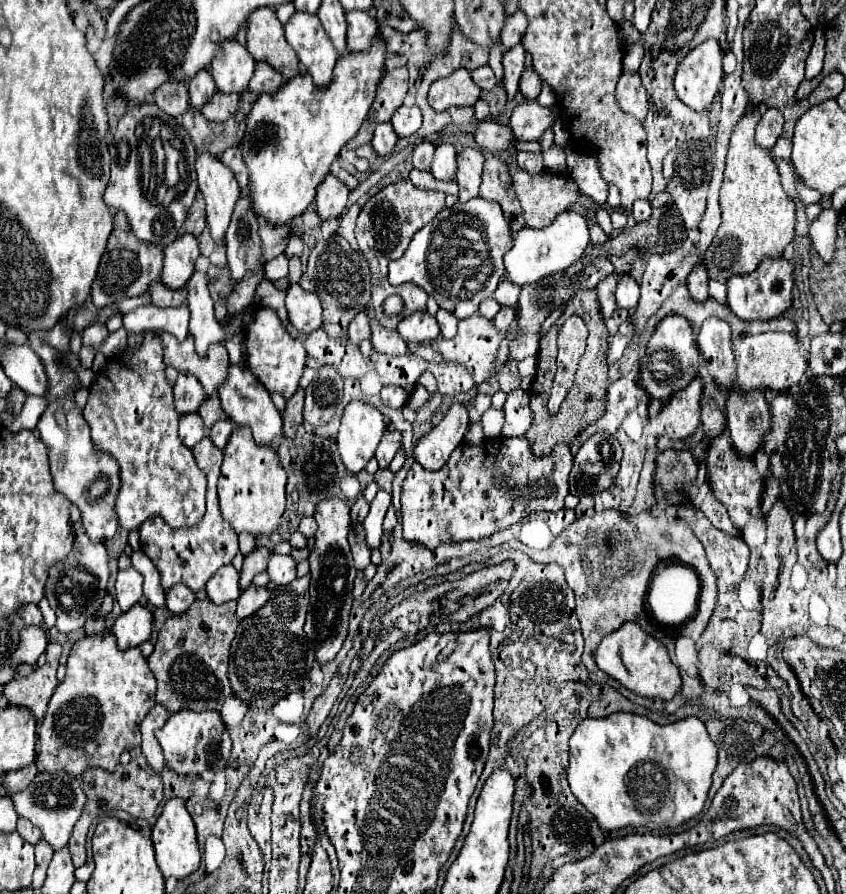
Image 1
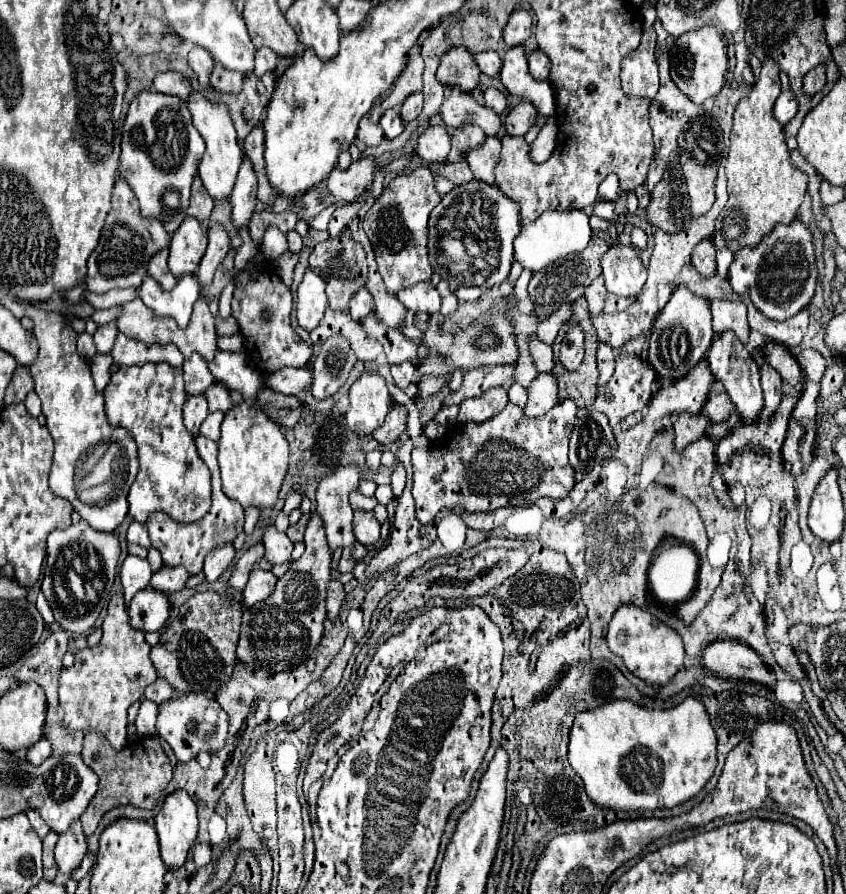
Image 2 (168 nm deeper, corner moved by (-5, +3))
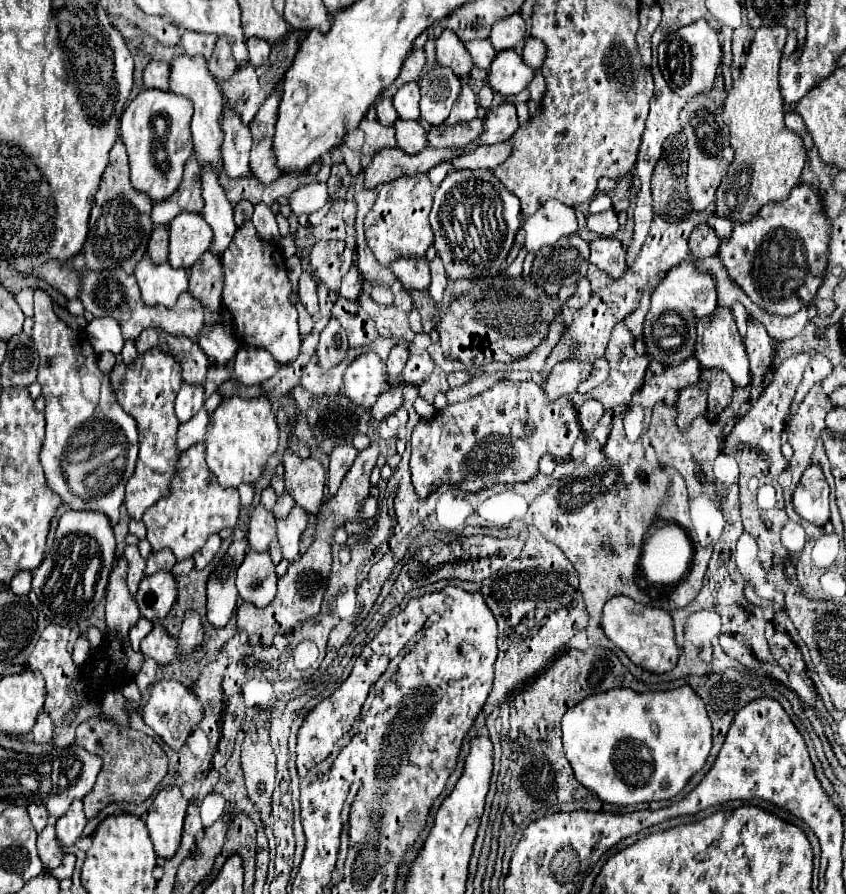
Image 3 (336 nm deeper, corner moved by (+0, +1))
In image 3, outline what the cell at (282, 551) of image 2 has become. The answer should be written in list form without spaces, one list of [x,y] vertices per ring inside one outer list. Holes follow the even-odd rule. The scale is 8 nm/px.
[[[258,504],[252,514],[250,514],[250,522],[248,522],[248,544],[250,548],[264,552],[266,548],[272,546],[276,534],[276,518],[272,512],[268,512],[262,504]]]

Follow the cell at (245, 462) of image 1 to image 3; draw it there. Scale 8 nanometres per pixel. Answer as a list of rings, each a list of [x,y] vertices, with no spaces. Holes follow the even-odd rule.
[[[230,396],[220,402],[220,406],[210,414],[210,424],[206,430],[206,462],[216,474],[224,488],[238,488],[242,482],[256,482],[278,446],[278,426],[272,404],[266,396],[256,396],[250,400]]]

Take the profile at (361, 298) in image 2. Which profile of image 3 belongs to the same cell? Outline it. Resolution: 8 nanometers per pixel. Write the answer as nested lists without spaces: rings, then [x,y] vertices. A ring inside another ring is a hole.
[[[352,264],[352,268],[342,278],[340,296],[348,298],[348,300],[356,300],[360,296],[360,292],[362,292],[362,278],[360,278],[360,272],[358,272],[356,264]]]

